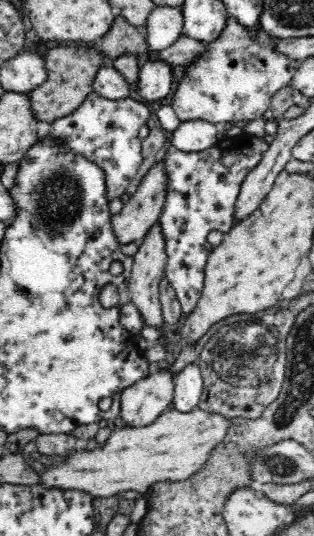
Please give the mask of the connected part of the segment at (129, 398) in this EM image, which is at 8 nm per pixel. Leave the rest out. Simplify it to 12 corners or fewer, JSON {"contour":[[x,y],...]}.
{"contour":[[154,367],[121,393],[119,422],[151,424],[171,406],[174,373]]}

